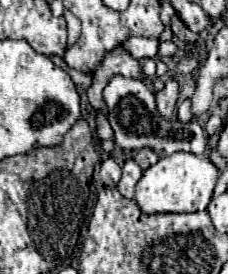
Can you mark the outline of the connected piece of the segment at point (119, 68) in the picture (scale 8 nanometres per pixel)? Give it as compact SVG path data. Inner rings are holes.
M124 46L110 50L110 54L106 54L106 58L102 58L102 62L98 64L98 70L94 72L92 86L86 90L88 100L94 108L106 110L104 100L102 100L102 88L108 84L108 80L114 74L122 74L122 76L130 76L130 78L140 78L140 74L142 74L138 60L132 58Z

